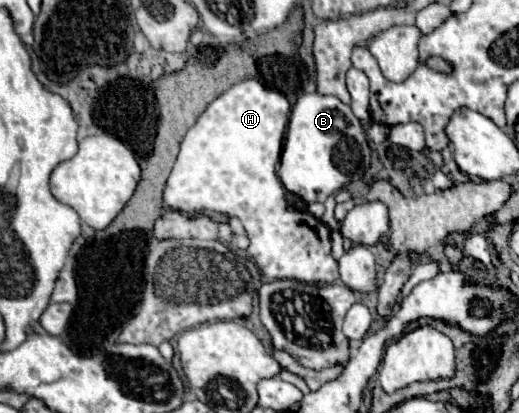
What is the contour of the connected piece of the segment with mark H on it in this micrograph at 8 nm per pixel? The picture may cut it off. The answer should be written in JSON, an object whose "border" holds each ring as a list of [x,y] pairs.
{"border":[[[254,78],[228,88],[184,136],[162,192],[162,204],[164,210],[184,214],[222,212],[240,218],[250,238],[248,254],[268,280],[288,278],[330,284],[338,280],[330,230],[312,214],[290,208],[286,190],[276,174],[288,114],[288,100]]]}

